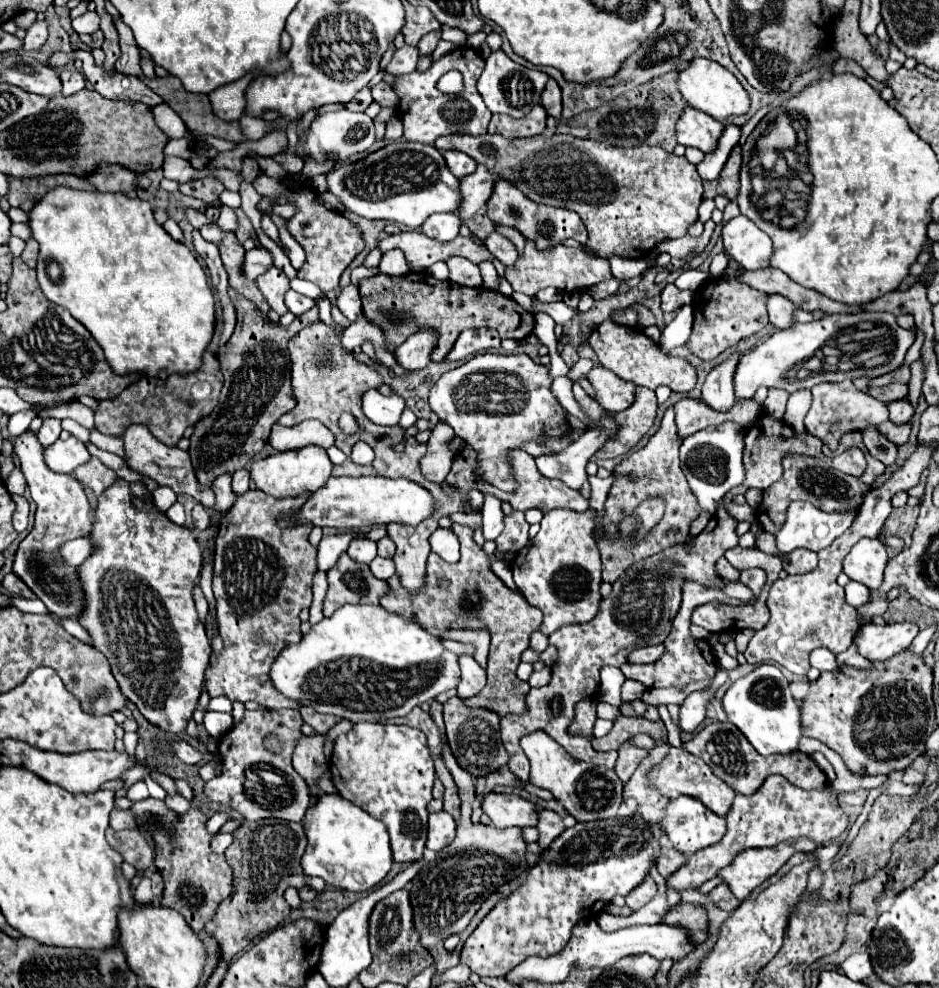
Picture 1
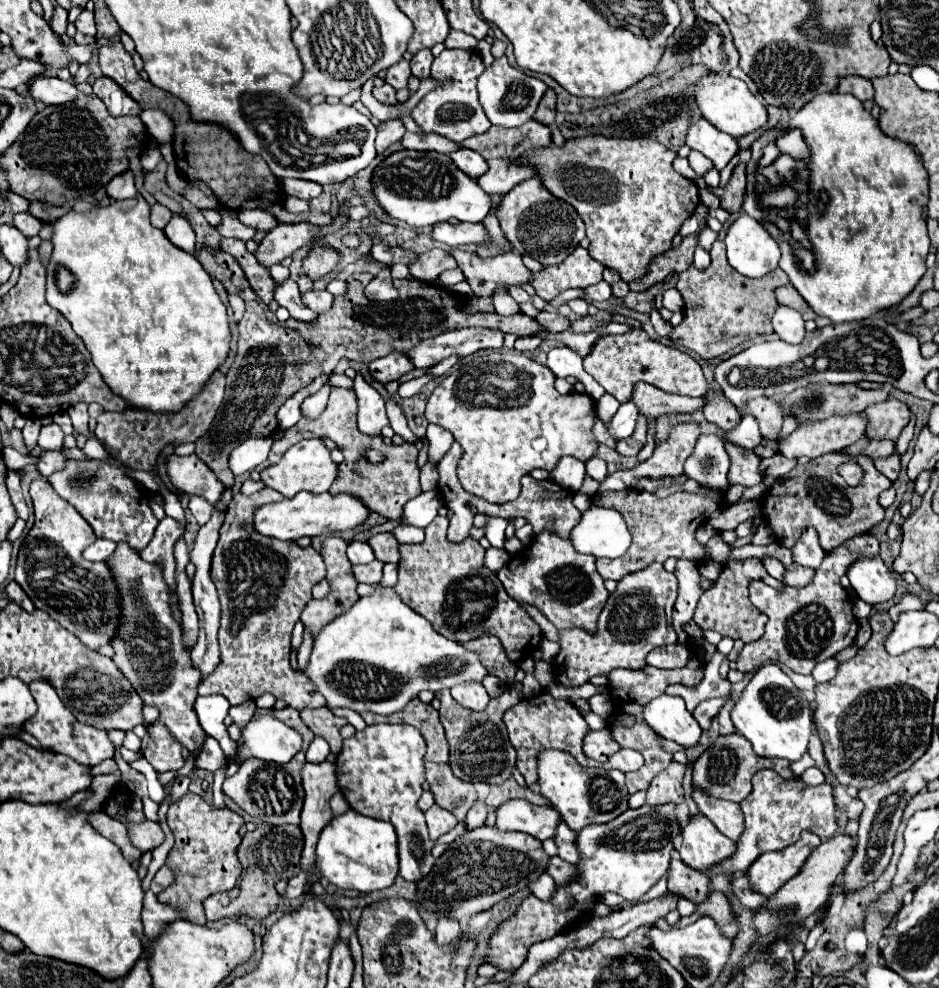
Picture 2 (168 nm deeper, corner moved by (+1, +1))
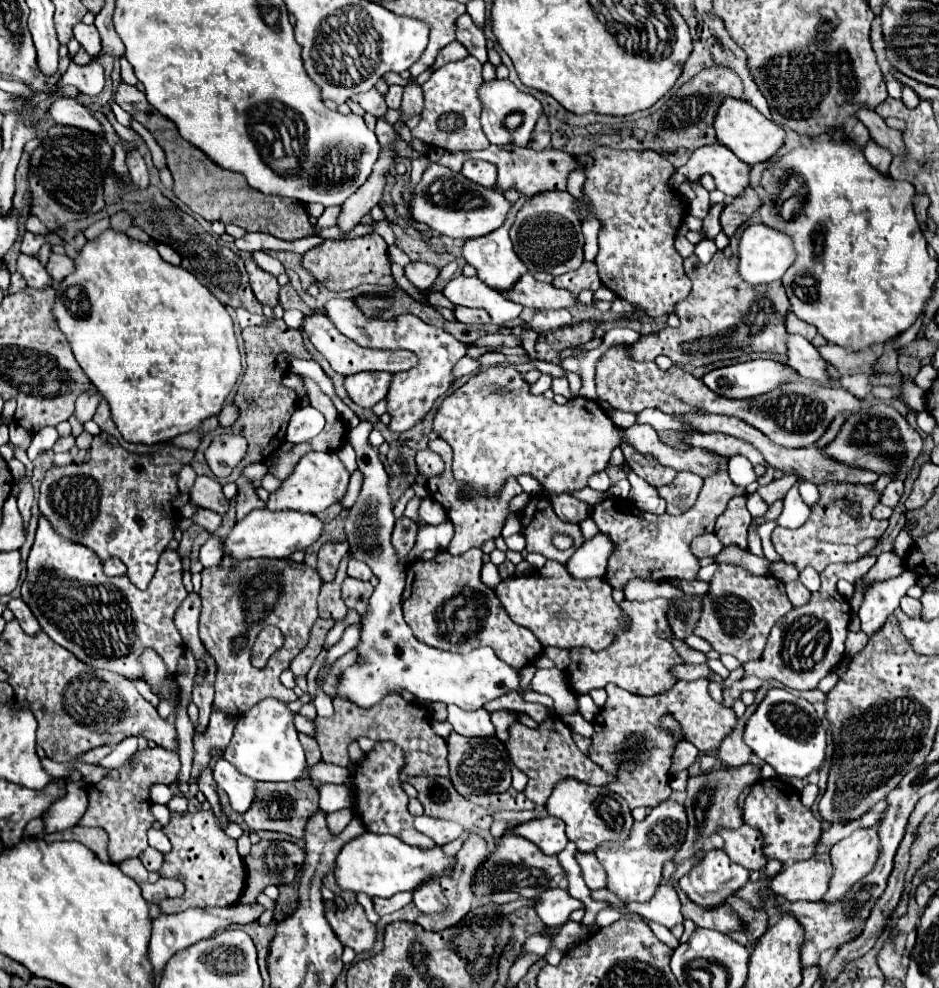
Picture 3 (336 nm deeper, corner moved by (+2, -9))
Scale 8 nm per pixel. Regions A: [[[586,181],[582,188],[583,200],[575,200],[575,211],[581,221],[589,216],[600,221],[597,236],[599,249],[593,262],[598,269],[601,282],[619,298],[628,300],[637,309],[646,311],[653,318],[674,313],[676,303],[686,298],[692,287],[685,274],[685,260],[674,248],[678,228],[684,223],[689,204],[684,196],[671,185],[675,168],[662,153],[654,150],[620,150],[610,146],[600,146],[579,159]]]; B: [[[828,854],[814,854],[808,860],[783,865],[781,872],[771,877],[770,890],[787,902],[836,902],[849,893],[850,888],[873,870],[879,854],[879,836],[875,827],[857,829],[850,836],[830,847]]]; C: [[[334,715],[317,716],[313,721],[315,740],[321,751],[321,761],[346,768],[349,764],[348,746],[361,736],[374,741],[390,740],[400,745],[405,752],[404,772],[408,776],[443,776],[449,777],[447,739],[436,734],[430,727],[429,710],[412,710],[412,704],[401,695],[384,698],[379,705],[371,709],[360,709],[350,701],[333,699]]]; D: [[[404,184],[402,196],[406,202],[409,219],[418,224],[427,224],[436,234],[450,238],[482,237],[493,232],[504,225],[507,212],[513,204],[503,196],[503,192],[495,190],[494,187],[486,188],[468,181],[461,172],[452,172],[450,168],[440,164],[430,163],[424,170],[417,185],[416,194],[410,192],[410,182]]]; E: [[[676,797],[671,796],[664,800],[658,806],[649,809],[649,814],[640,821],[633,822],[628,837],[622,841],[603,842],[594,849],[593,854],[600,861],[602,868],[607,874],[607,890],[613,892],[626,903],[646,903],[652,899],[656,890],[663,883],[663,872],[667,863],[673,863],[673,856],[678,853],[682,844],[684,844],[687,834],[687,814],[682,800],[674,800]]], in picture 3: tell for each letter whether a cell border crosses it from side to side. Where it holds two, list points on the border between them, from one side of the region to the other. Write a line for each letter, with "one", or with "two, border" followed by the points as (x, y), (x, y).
A: one
B: two, border (829, 853), (832, 872), (827, 882), (827, 889), (821, 900)
C: one
D: one
E: one

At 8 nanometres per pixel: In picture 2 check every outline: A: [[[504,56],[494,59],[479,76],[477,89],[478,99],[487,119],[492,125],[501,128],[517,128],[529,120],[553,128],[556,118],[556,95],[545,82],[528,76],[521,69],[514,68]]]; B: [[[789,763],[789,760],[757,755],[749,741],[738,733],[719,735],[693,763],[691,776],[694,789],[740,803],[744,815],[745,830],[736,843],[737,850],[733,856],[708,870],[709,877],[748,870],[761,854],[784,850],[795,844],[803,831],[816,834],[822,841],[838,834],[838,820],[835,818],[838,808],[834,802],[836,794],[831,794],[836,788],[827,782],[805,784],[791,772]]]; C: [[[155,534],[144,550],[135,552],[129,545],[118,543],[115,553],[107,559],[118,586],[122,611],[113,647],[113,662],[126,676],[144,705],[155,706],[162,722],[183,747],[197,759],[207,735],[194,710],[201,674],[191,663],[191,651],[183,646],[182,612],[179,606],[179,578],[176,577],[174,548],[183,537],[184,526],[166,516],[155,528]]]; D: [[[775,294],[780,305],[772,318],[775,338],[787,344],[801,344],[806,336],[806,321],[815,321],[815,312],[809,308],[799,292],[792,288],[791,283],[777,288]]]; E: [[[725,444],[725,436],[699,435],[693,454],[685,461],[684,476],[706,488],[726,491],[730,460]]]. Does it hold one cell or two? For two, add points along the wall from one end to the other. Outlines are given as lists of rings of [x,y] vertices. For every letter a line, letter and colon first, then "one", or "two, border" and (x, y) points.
A: two, border (548, 88), (536, 106), (531, 116), (532, 118)
B: two, border (795, 778), (783, 777), (773, 769), (761, 769), (751, 778), (750, 792), (739, 802)
C: two, border (138, 552), (143, 559), (160, 567), (162, 580), (169, 592), (172, 616), (180, 624)
D: two, border (780, 305), (784, 304), (792, 307), (805, 321)
E: one

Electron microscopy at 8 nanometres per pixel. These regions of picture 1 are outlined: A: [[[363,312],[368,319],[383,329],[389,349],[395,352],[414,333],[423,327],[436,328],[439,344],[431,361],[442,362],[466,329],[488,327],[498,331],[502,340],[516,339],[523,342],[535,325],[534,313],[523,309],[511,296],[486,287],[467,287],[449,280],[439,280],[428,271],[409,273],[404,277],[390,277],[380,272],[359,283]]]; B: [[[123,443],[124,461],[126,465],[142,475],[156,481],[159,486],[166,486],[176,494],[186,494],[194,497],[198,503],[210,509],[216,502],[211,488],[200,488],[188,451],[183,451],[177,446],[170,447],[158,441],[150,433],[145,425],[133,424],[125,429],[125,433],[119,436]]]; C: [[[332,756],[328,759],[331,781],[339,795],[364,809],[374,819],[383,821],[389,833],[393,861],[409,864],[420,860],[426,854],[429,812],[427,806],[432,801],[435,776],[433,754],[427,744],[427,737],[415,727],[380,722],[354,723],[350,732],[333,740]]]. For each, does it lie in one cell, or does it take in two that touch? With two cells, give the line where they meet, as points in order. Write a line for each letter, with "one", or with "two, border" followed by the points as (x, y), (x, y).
A: one
B: one
C: one

